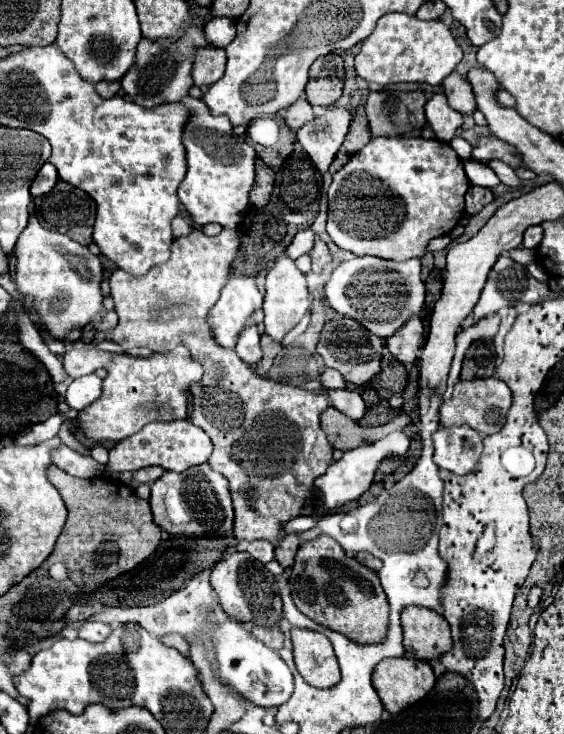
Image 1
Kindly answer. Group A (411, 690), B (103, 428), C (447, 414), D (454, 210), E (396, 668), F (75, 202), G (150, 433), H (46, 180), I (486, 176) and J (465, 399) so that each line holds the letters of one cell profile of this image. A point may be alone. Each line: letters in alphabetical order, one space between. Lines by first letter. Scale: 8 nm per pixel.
A E
B
C J
D
F
G
H
I

